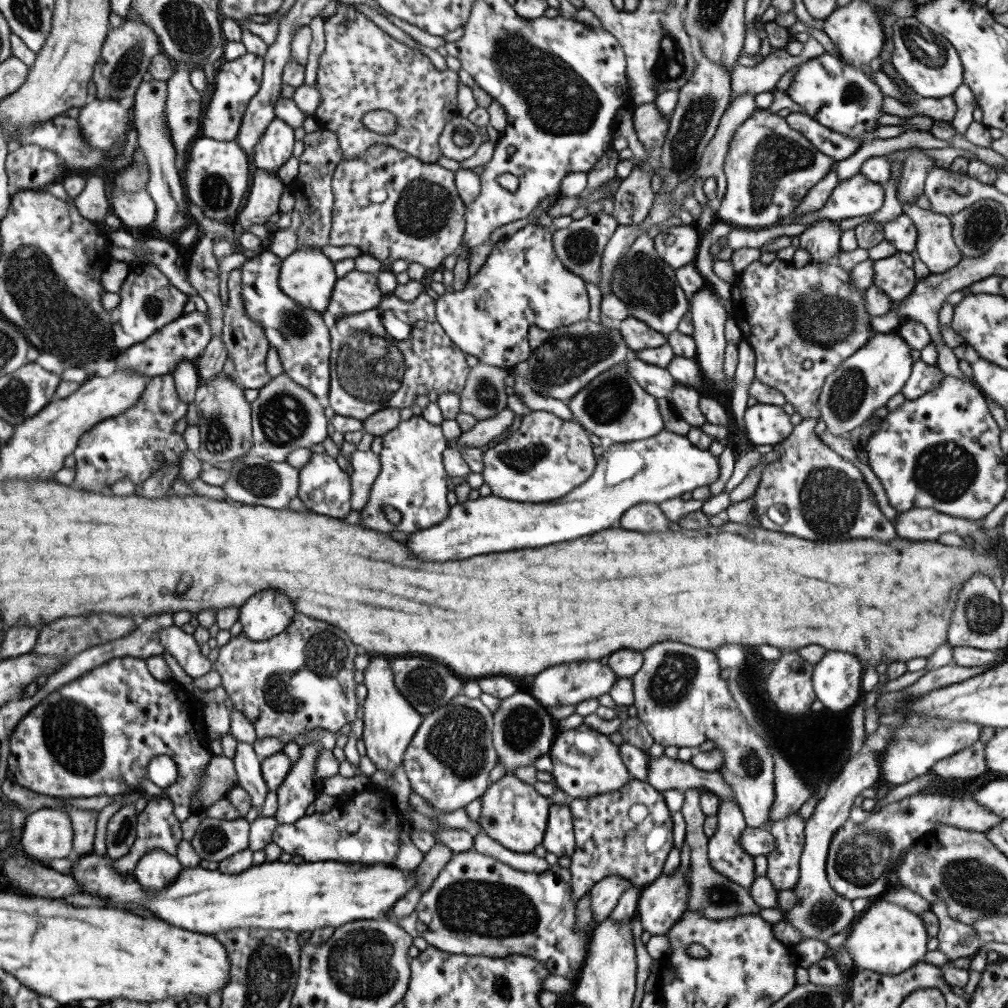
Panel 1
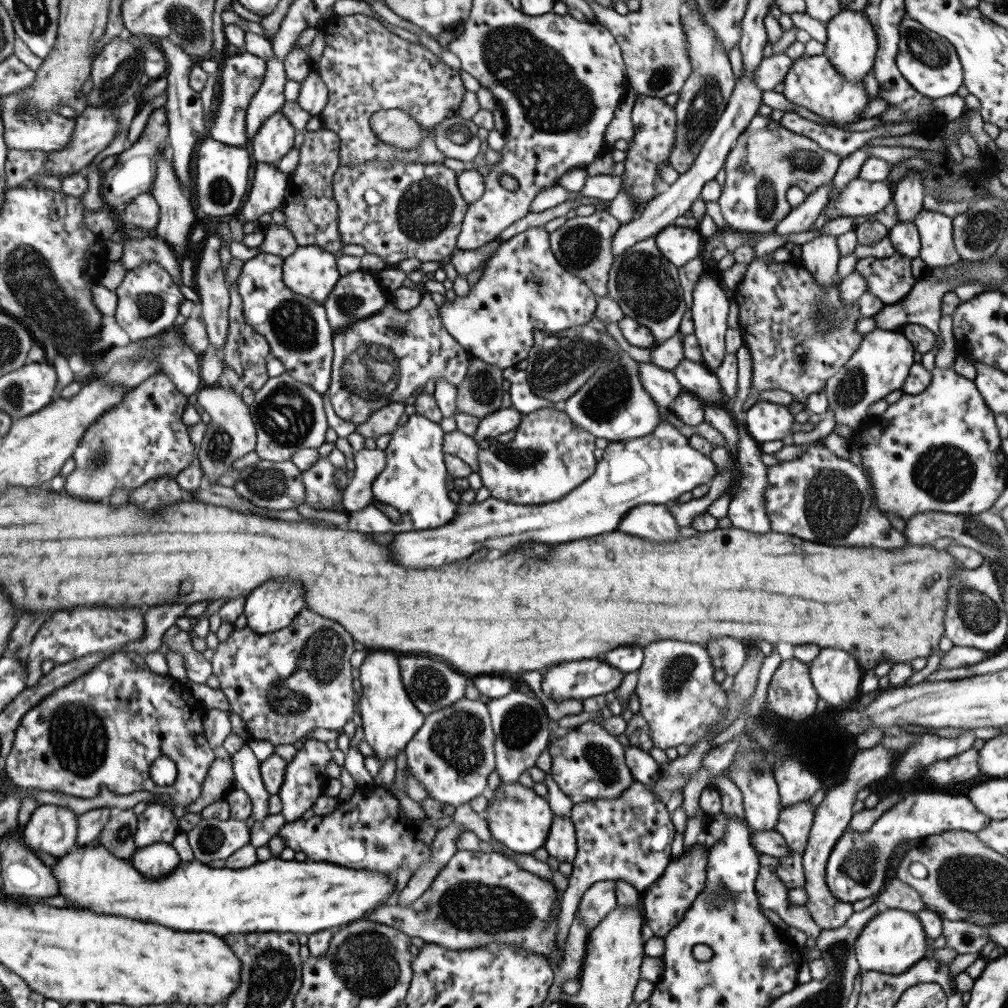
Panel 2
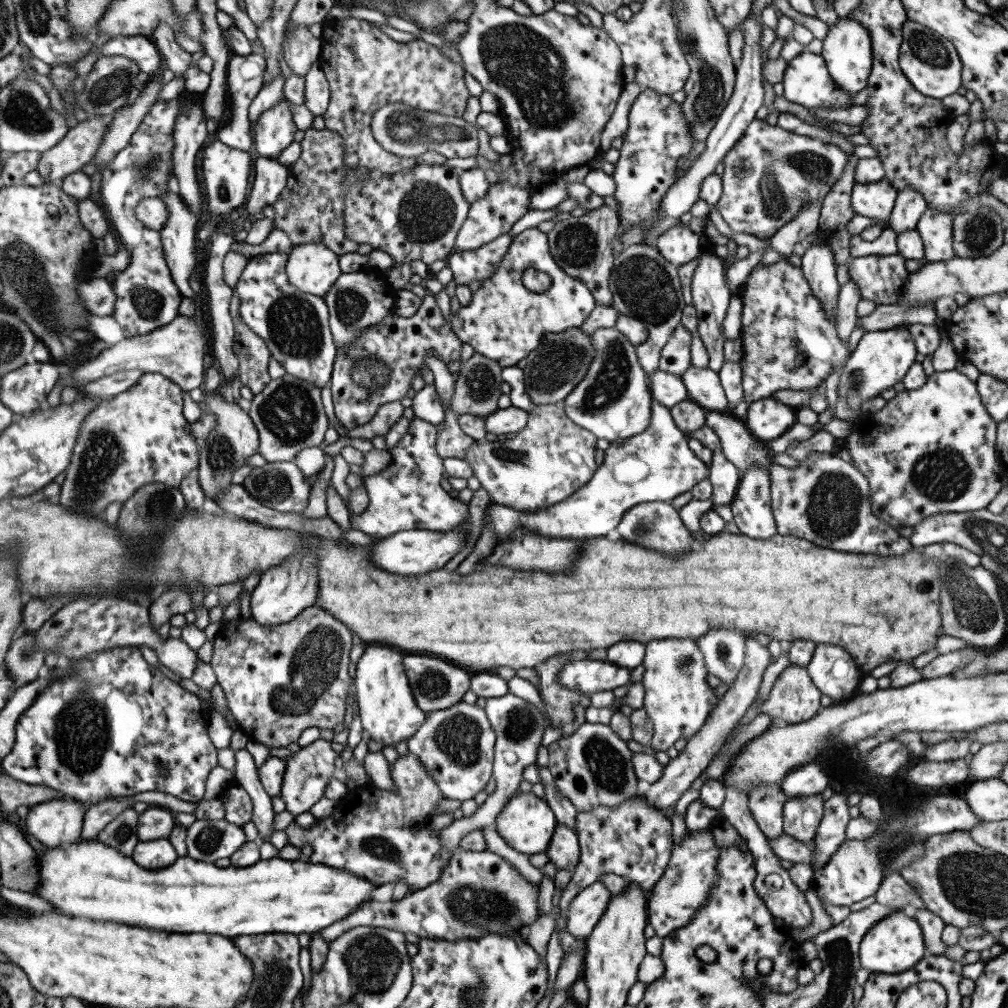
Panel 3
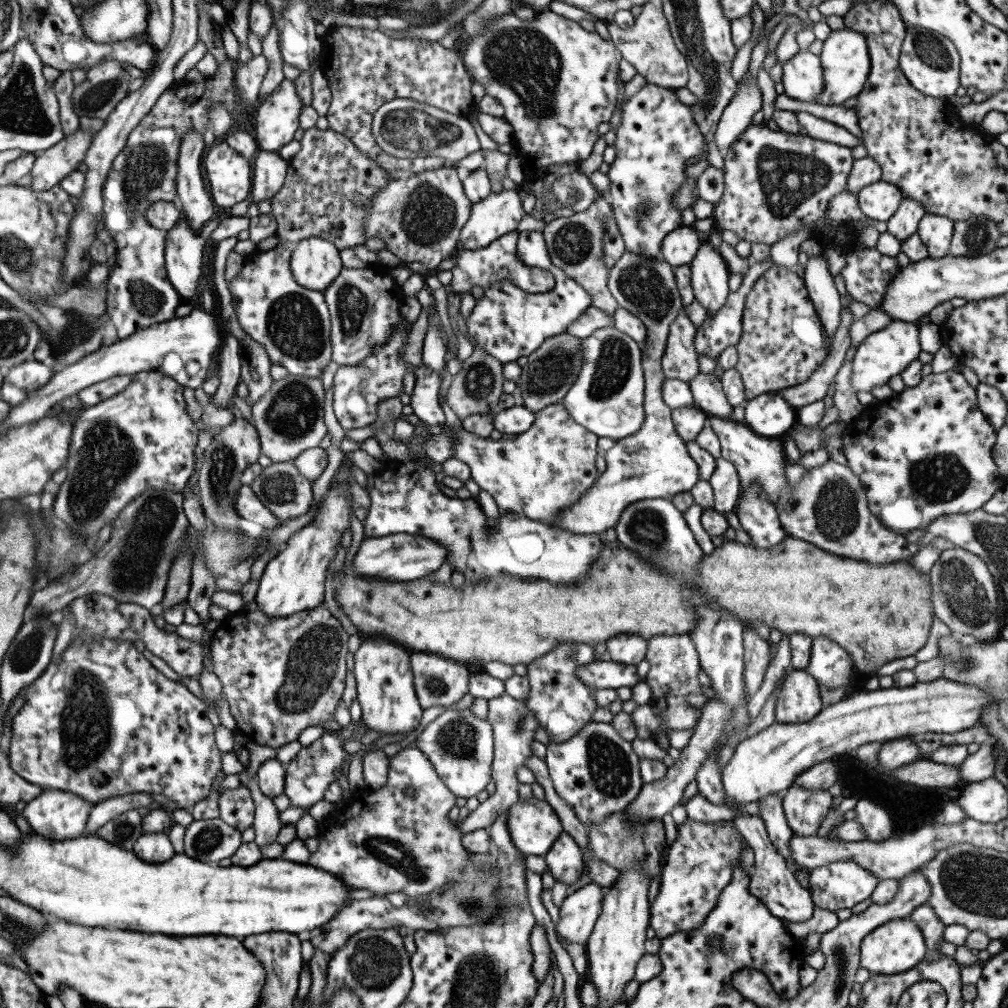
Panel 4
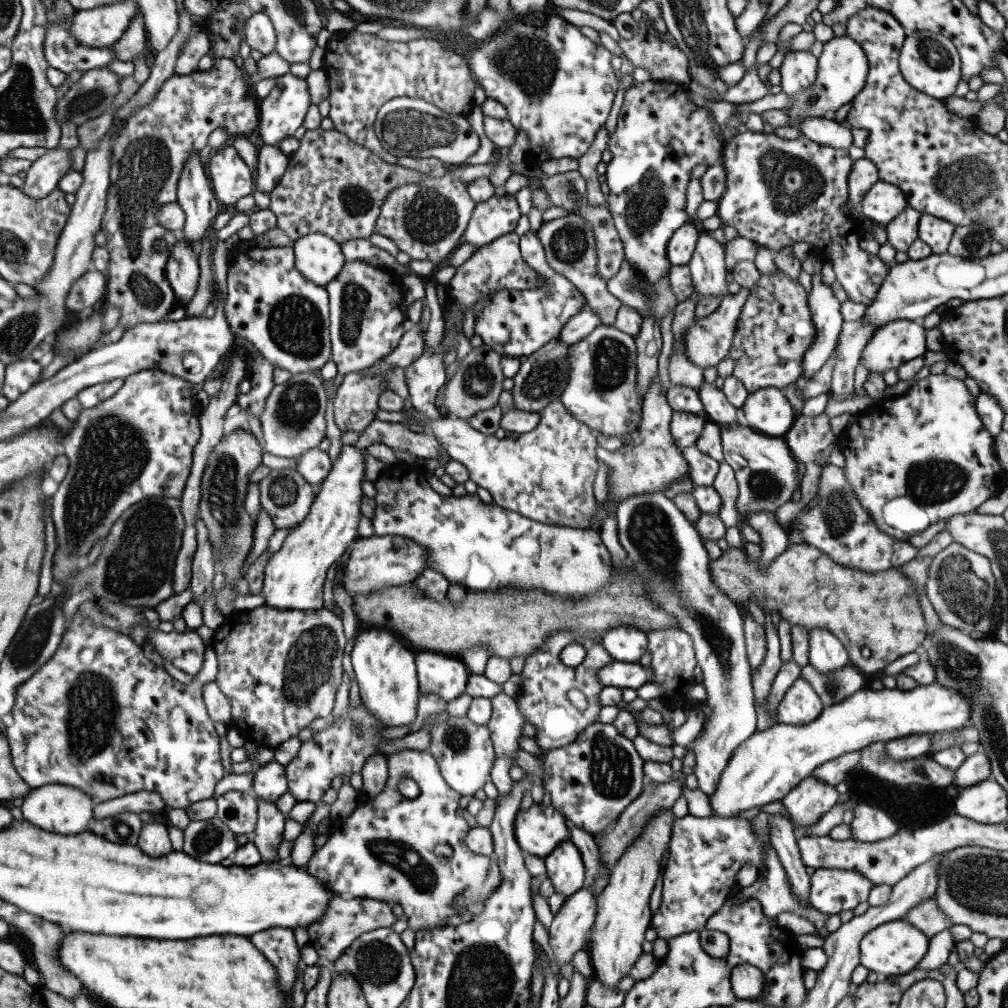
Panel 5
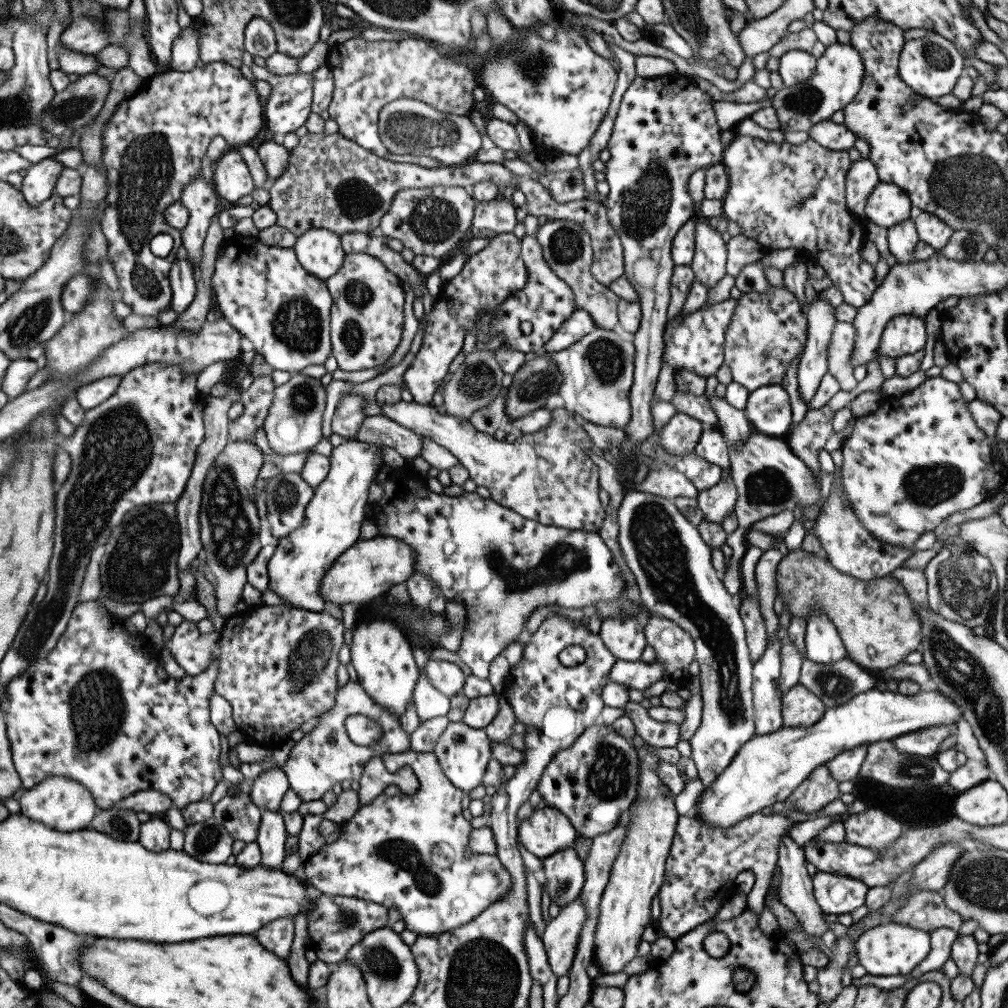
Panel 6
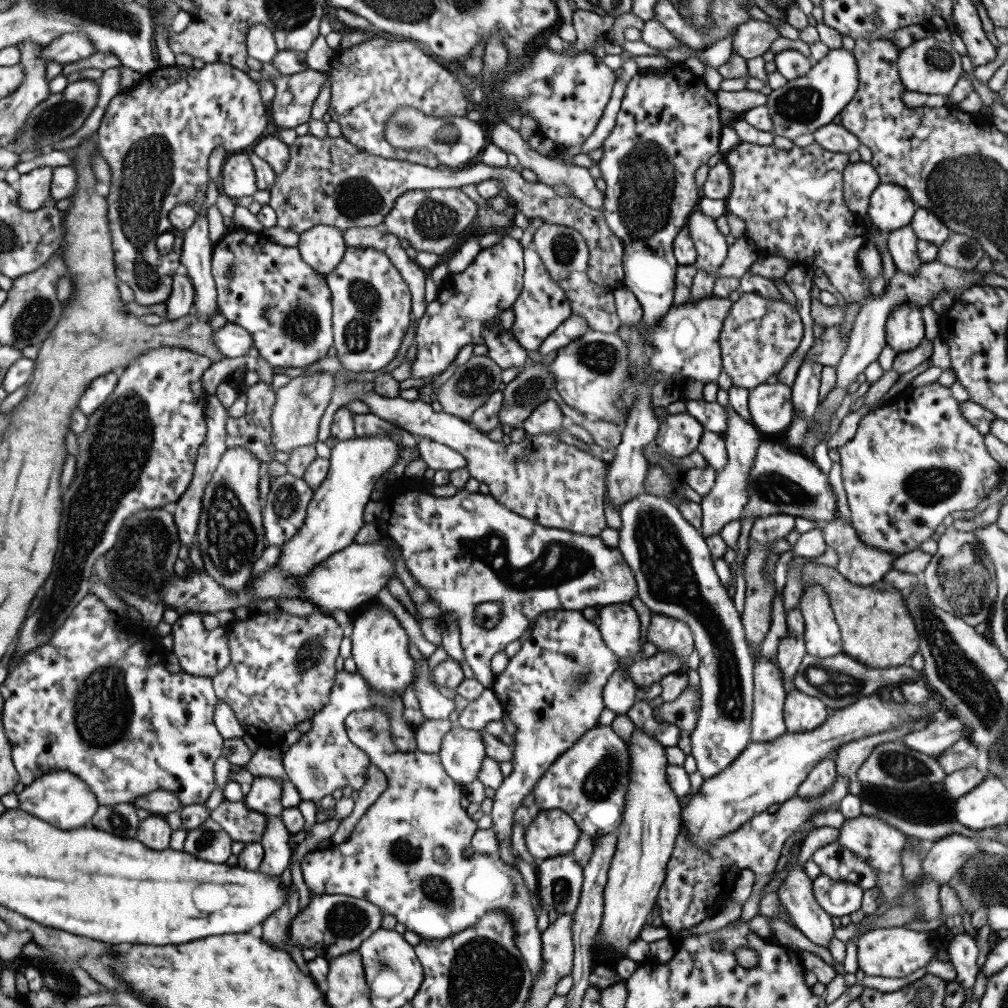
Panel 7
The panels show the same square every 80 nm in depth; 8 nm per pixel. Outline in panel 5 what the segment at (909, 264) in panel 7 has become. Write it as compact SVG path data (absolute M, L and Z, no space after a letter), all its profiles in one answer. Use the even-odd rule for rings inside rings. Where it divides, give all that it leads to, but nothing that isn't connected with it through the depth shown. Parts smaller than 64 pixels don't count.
M907 205L889 225L884 226L887 243L895 247L896 253L906 253L907 247L917 239L917 220L921 214Z

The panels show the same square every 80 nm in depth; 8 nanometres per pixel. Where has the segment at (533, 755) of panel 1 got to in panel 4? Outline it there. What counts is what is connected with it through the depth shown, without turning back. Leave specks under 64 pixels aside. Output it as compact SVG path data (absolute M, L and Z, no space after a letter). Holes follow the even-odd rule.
M506 693L497 698L487 701L487 722L490 724L493 744L492 744L492 763L490 766L490 777L495 785L495 791L486 800L478 804L475 810L469 812L467 817L455 822L456 827L461 831L462 836L477 829L487 829L501 812L505 812L517 799L518 780L515 778L515 769L524 765L524 760L531 753L531 742L533 742L534 732L539 728L533 713L525 707L525 702L511 698Z

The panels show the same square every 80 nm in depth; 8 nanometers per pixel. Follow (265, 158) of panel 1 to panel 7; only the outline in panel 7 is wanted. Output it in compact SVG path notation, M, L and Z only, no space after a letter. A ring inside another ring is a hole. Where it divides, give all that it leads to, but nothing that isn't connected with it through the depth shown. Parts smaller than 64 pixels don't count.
M305 69L290 75L281 75L279 79L270 81L273 84L274 97L270 102L271 122L277 129L294 128L298 124L308 122L313 101L320 94L322 84L326 82L326 74L321 71Z

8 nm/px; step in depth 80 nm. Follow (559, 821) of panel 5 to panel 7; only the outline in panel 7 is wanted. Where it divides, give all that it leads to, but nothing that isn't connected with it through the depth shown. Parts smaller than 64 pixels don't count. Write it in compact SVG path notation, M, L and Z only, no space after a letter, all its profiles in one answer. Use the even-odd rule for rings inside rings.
M558 809L533 813L533 820L524 832L524 844L538 862L571 853L580 830L573 820Z

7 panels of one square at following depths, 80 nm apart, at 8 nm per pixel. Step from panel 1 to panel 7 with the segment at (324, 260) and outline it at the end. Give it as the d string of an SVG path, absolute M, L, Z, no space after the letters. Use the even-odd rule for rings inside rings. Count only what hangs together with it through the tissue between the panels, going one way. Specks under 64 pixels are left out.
M317 225L299 235L296 244L301 262L325 276L339 264L346 250L342 232L333 226Z

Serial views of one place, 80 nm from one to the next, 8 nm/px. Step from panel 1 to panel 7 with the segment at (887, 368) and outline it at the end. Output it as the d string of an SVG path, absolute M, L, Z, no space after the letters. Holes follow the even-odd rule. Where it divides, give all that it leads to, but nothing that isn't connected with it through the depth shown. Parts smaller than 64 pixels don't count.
M901 303L889 312L884 326L884 342L895 352L915 348L924 338L919 307Z

